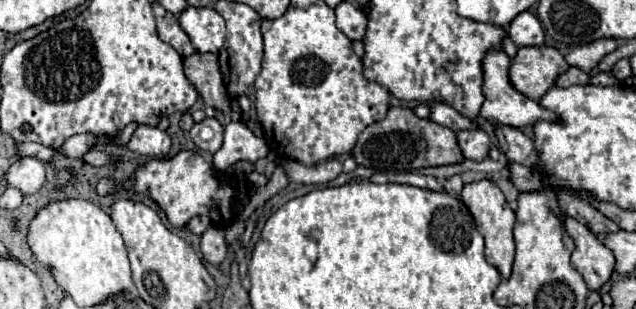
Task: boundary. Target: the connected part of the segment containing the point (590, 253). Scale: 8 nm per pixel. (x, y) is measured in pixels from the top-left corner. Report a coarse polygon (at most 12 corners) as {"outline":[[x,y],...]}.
{"outline":[[566,216],[572,264],[588,290],[612,278],[616,258],[584,224]]}

